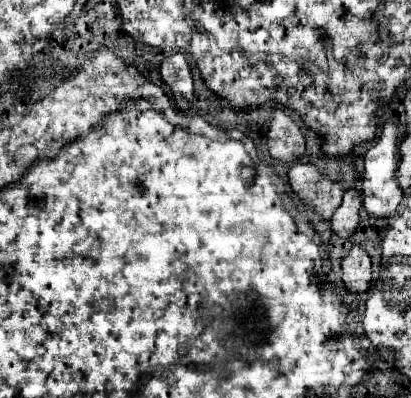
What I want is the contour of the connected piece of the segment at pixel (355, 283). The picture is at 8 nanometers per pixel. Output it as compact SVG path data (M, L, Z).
M353 246L347 258L341 262L343 282L349 292L363 294L371 286L371 258L361 246Z

